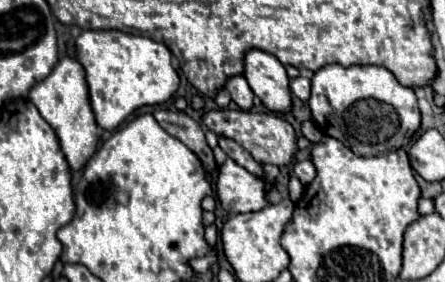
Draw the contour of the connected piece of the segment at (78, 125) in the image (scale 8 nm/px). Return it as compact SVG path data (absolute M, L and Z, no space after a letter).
M65 54L61 60L57 60L51 74L31 88L29 100L55 130L71 170L79 170L95 154L97 122L95 114L91 112L91 100L87 100L87 80L83 80L83 64L75 60L75 54Z

